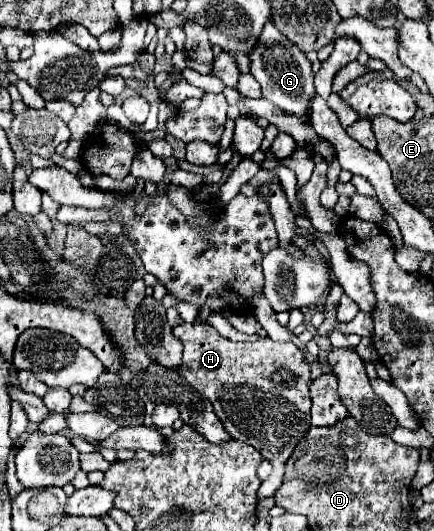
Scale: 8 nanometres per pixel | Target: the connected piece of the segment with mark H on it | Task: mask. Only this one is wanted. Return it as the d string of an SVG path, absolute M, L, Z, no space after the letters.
M184 322L172 331L183 345L180 374L212 401L214 413L232 439L252 445L272 463L272 473L260 485L258 495L274 495L284 477L284 465L292 449L310 429L312 377L304 353L292 341L276 343L272 339L260 339L254 343L234 343L208 323Z

